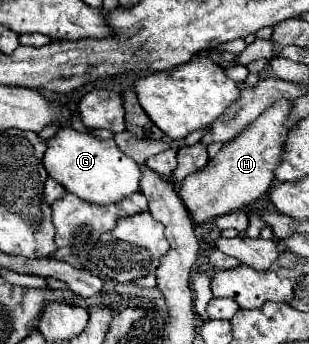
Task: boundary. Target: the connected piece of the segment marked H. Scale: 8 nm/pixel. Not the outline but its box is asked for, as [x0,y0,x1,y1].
[176,99,292,225]

